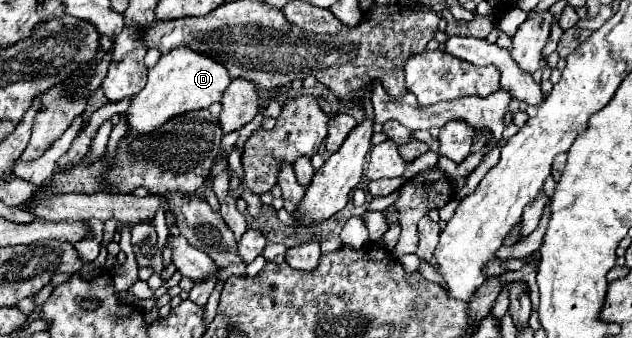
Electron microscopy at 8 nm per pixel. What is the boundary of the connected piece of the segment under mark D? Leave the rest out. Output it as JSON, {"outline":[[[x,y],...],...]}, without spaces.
{"outline":[[[175,47],[173,51],[161,55],[159,63],[149,71],[147,85],[131,99],[131,107],[125,113],[129,121],[129,135],[137,137],[151,133],[155,127],[163,125],[175,115],[183,115],[195,109],[207,109],[209,105],[221,101],[221,95],[225,93],[225,87],[229,83],[229,73],[221,63],[189,47]]]}

